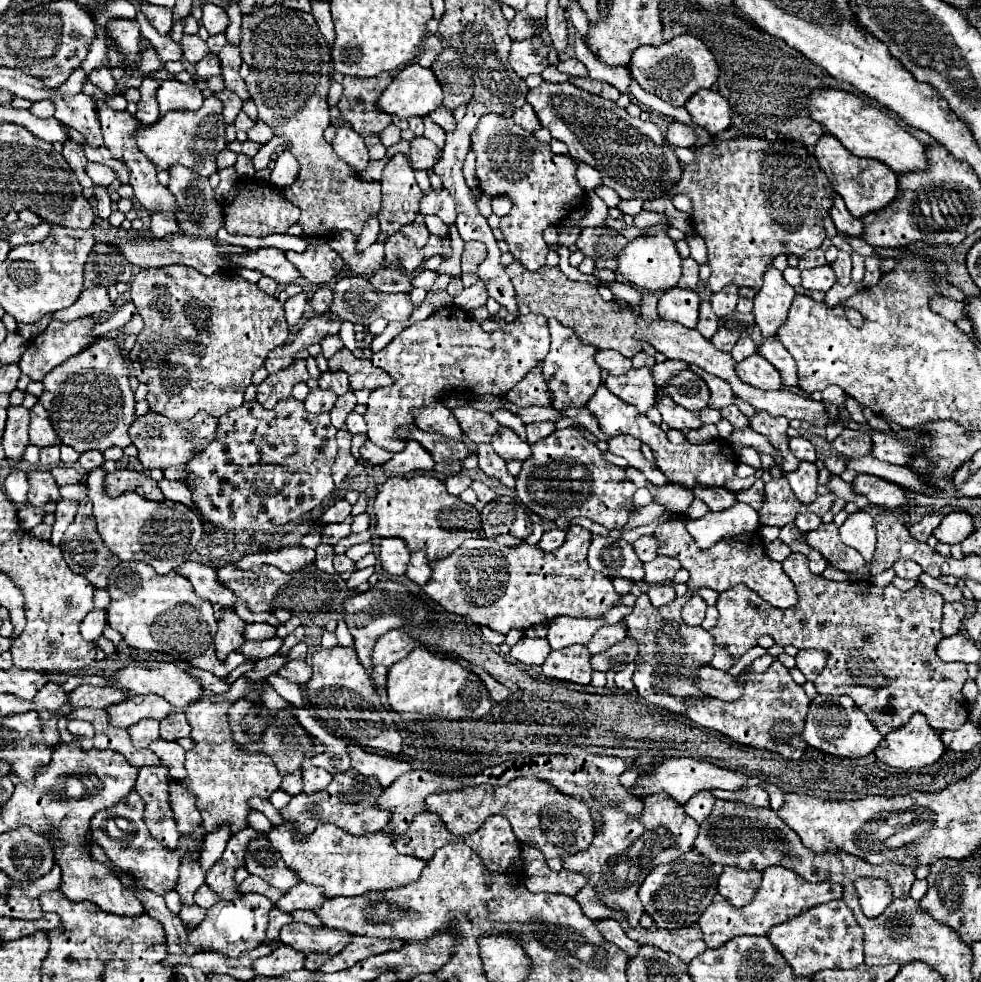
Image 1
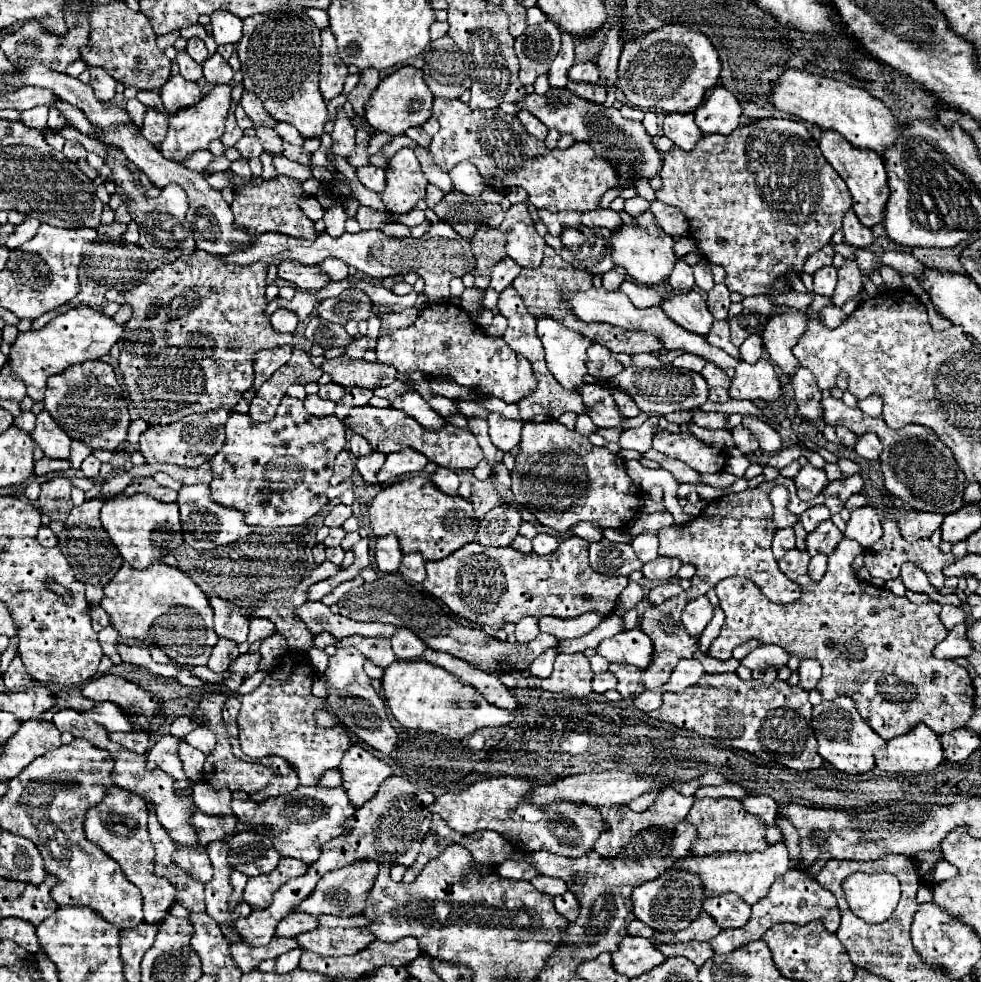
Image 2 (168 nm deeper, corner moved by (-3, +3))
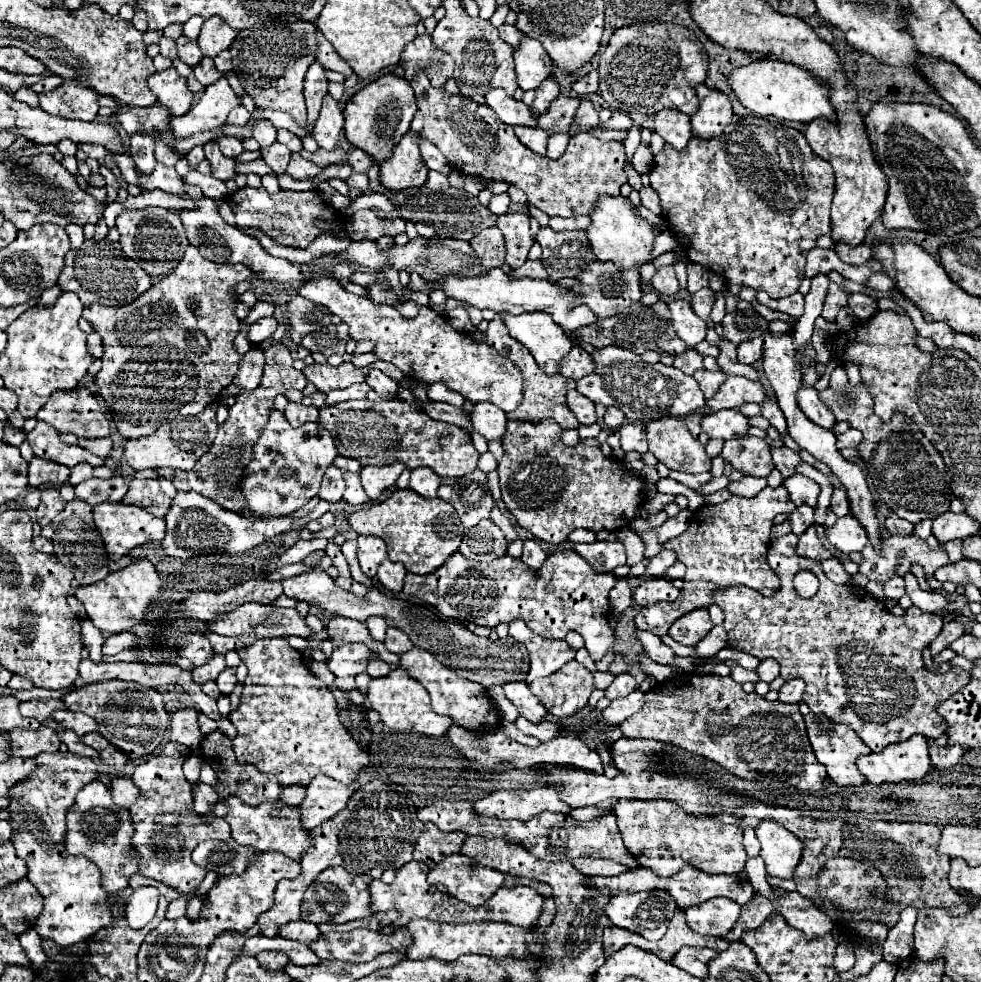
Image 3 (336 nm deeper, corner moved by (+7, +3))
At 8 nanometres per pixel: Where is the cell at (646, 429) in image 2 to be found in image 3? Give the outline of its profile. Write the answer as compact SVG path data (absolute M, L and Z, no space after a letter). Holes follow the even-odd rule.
M627 423L619 429L621 433L621 449L623 451L647 451L647 437L645 437L645 425L643 423Z

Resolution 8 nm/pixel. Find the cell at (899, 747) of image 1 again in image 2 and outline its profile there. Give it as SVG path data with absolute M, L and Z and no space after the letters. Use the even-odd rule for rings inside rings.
M919 723L911 727L905 735L887 741L887 749L875 759L877 767L889 773L899 771L931 771L943 761L943 747L939 737L925 725Z

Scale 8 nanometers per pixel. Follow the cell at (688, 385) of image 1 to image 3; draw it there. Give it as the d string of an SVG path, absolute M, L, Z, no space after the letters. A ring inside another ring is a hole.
M621 347L595 349L591 353L595 371L577 381L577 391L591 399L593 403L603 403L607 407L617 407L625 413L627 419L635 423L649 423L663 417L685 417L693 411L699 411L705 405L705 397L697 381L691 375L663 363L645 363L639 355Z

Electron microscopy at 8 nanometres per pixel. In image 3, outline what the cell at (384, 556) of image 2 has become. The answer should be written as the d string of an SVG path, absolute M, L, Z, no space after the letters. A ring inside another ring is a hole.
M359 537L357 539L357 559L361 565L361 571L367 577L377 575L379 563L387 557L387 547L377 537Z

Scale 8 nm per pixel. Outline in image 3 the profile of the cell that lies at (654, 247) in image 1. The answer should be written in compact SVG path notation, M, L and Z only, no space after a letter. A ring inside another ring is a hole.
M603 195L599 197L589 217L591 217L591 225L587 227L587 239L591 243L591 251L599 261L611 261L617 267L639 267L645 261L653 261L651 245L655 233L649 227L649 223L645 223L645 219L639 215L637 207L631 205L629 199L621 195L619 197Z

